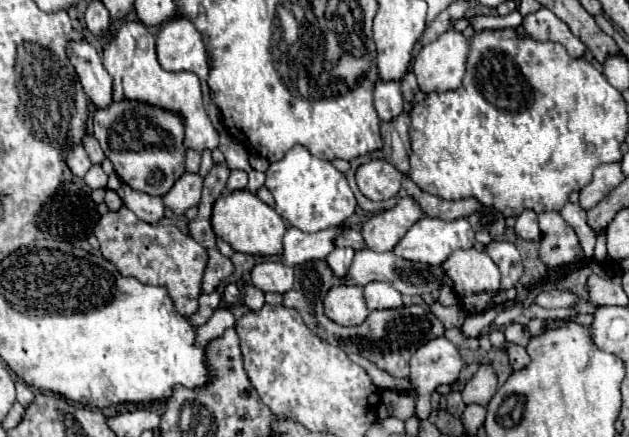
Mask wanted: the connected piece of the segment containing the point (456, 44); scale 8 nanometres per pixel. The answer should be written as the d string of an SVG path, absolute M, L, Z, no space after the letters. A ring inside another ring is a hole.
M446 31L436 41L424 45L412 65L420 91L422 93L444 93L444 91L458 89L462 85L462 77L466 69L466 53L468 53L468 43L458 31Z

